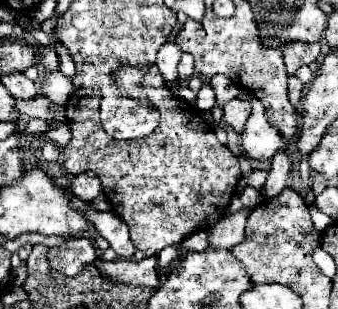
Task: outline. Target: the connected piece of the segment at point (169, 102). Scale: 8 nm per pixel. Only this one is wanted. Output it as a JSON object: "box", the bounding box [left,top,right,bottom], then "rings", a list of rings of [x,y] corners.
{"box":[63,64,241,258],"rings":[[[155,64],[148,68],[123,66],[113,77],[123,96],[139,100],[142,105],[159,102],[155,104],[161,114],[157,130],[135,140],[111,138],[99,120],[101,92],[78,89],[65,106],[73,138],[63,148],[63,166],[73,176],[87,170],[99,176],[113,212],[129,226],[133,246],[151,258],[163,248],[179,244],[185,236],[215,226],[227,214],[241,178],[241,168],[235,154],[219,144],[203,114],[191,102],[173,96],[163,86],[164,78]]]}

